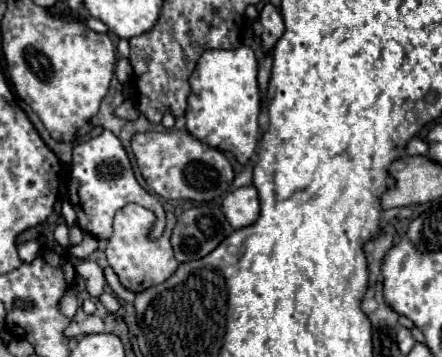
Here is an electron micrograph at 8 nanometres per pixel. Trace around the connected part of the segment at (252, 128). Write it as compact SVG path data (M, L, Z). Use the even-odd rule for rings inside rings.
M238 47L238 49L204 51L190 77L192 93L188 97L188 107L186 107L186 129L196 139L208 143L210 147L230 153L242 165L248 163L248 159L252 157L252 153L256 151L258 141L260 141L260 127L258 127L260 89L258 89L256 75L258 75L258 59L256 59L254 51L250 47Z

